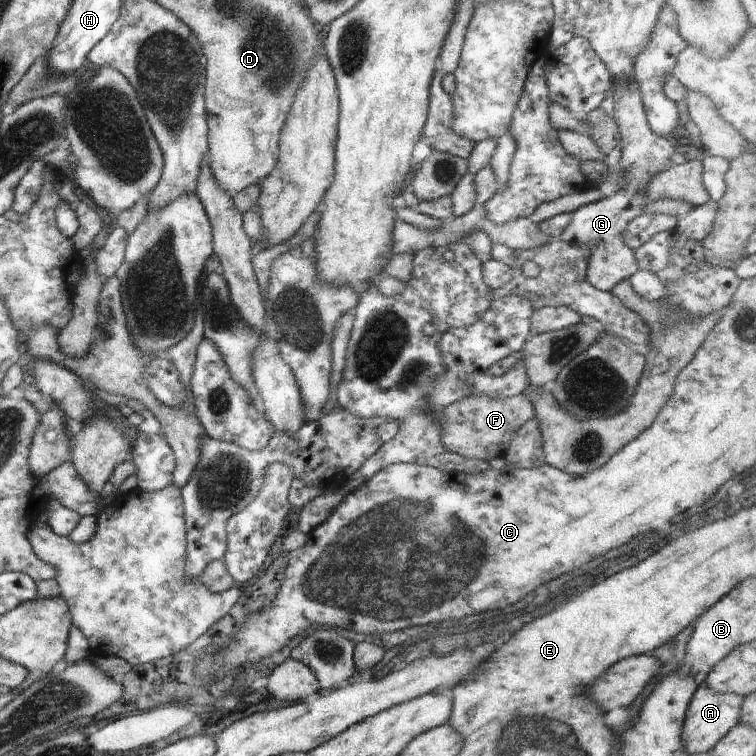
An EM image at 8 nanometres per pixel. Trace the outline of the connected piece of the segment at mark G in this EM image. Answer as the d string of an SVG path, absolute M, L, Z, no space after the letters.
M614 78L608 95L608 106L618 124L620 132L618 141L622 144L621 159L618 164L622 188L614 196L601 198L600 201L580 207L572 213L572 220L562 232L560 239L592 246L592 254L587 265L588 283L597 290L611 292L621 280L628 279L632 273L639 270L634 251L628 245L622 244L624 228L628 226L630 220L644 213L642 210L645 204L644 192L650 178L677 164L680 155L676 151L675 142L652 132L642 106L638 82L634 79L622 82Z

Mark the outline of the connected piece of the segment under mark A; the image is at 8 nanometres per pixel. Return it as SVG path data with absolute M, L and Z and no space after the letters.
M703 680L693 694L682 728L682 744L688 755L709 752L736 724L740 723L744 697L732 693L717 693L710 690Z

